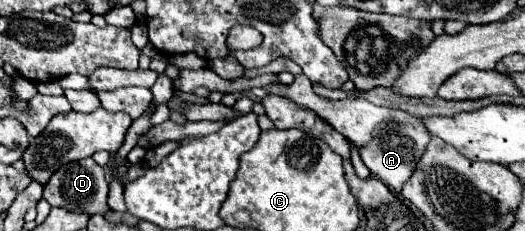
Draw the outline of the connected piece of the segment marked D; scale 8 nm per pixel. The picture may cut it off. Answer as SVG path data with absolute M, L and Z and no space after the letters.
M86 157L86 159L80 159L80 161L72 161L68 165L62 165L50 177L50 181L44 185L44 195L42 197L52 207L64 207L64 209L82 211L82 213L88 213L88 215L94 215L94 213L104 215L110 209L108 203L106 203L106 199L108 199L106 173L92 157Z

